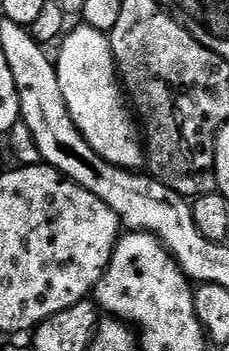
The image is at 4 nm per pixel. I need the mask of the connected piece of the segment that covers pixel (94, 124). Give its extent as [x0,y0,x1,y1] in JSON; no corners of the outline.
[54,24,146,171]

